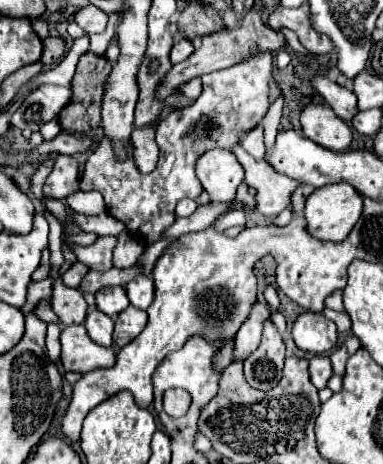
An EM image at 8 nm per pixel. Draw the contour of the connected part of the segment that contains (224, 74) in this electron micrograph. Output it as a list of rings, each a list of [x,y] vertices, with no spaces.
[[[257,50],[247,60],[203,76],[203,94],[183,110],[173,110],[157,126],[157,146],[161,150],[157,168],[151,174],[141,174],[133,160],[129,144],[127,162],[117,160],[111,140],[105,136],[85,162],[79,178],[81,190],[99,190],[105,198],[111,216],[121,220],[127,230],[141,234],[149,244],[163,238],[163,230],[175,222],[175,206],[181,198],[197,198],[203,192],[195,176],[195,162],[199,154],[211,148],[225,148],[239,144],[241,136],[253,130],[269,110],[269,78],[273,76],[273,54]]]

